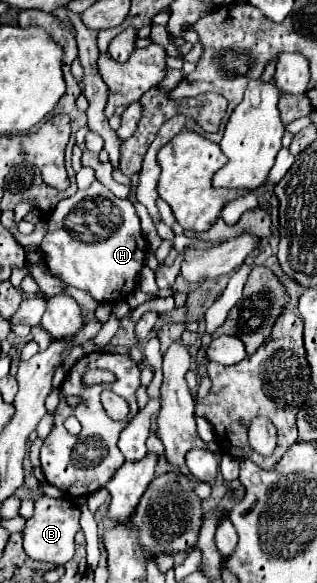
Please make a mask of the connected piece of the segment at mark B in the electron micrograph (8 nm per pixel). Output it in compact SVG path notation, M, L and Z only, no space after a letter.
M38 497L34 501L34 515L26 521L26 527L22 531L24 535L24 551L28 557L34 561L44 561L44 563L54 563L54 565L64 565L74 557L74 535L80 529L80 509L76 505L62 507L62 497Z

